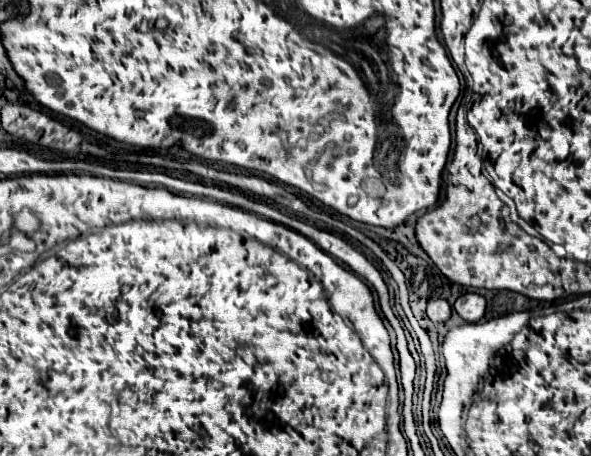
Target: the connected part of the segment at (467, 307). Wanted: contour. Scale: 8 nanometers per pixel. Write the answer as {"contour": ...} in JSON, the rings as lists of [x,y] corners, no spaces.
{"contour":[[[465,293],[455,301],[455,311],[465,319],[465,321],[479,321],[485,315],[485,299],[479,293]]]}

